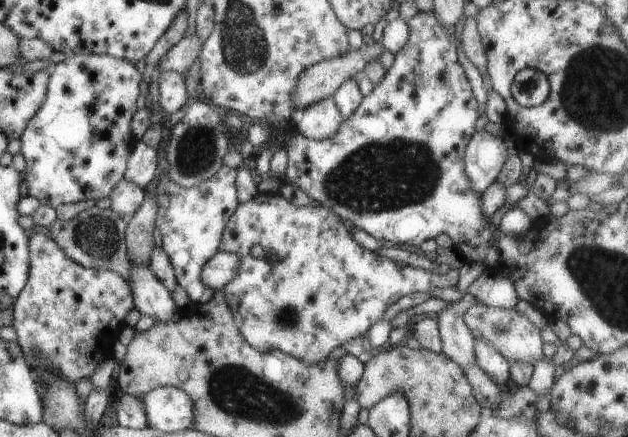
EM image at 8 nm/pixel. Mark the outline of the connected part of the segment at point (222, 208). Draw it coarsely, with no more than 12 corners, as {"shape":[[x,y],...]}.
{"shape":[[236,169],[192,188],[165,171],[156,227],[192,302],[239,207]]}

